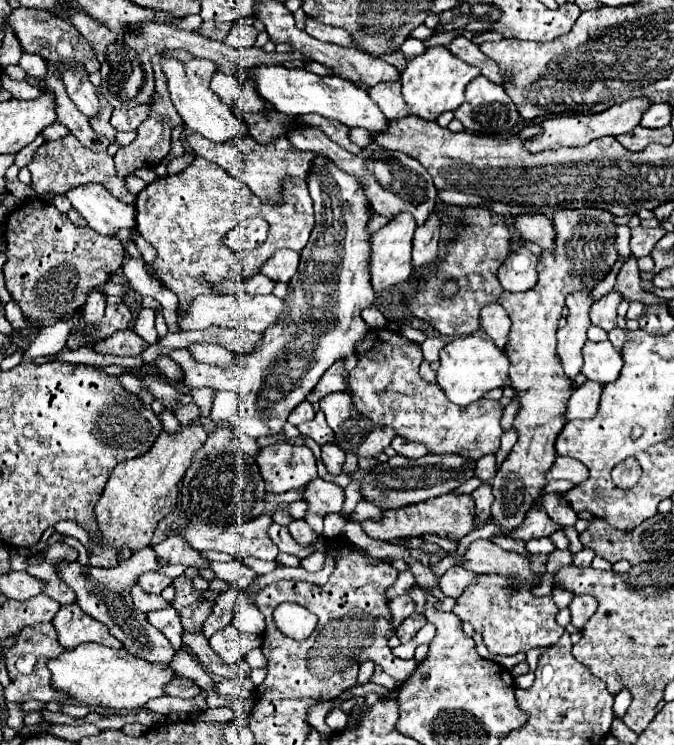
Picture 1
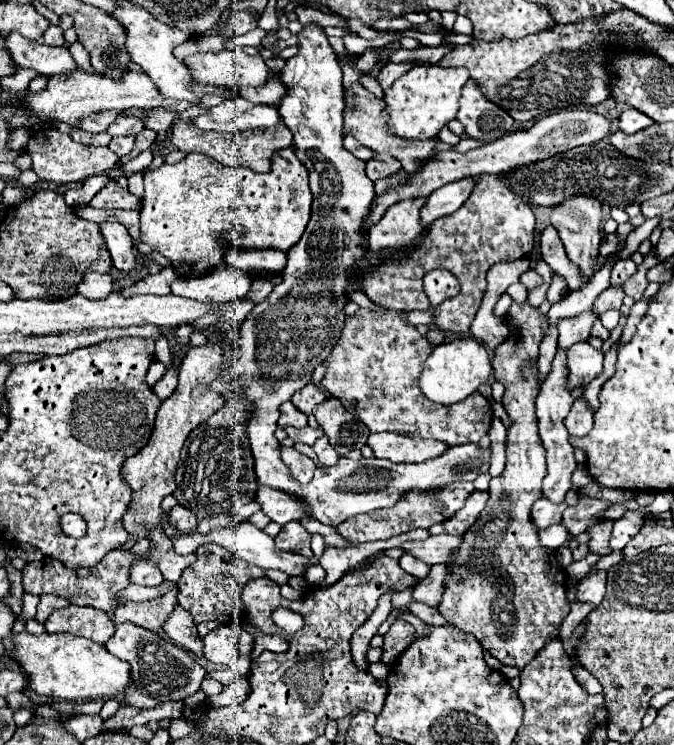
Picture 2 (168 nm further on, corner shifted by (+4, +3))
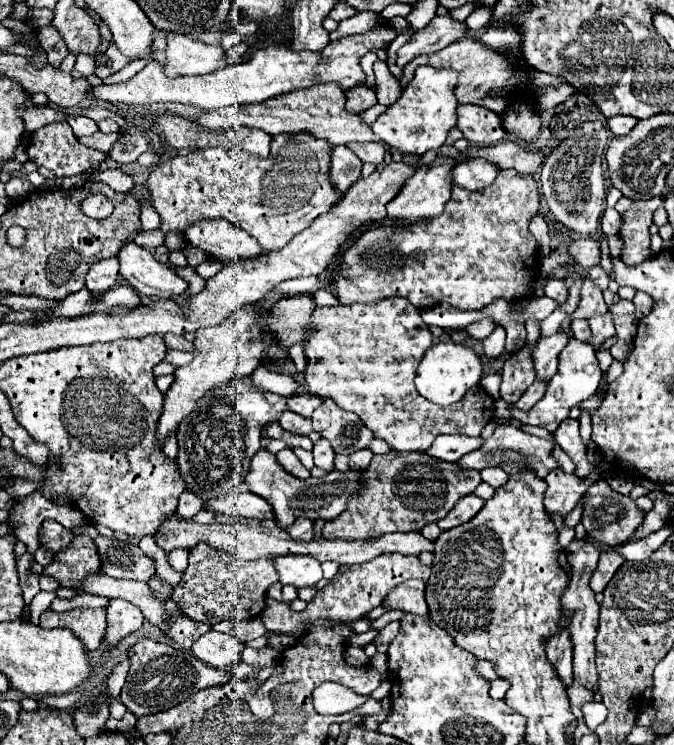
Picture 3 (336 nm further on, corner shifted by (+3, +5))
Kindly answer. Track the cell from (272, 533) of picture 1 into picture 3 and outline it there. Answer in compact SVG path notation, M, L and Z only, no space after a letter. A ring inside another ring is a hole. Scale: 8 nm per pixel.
M297 518L291 526L285 528L285 532L295 540L309 542L309 540L313 540L313 522L309 518Z

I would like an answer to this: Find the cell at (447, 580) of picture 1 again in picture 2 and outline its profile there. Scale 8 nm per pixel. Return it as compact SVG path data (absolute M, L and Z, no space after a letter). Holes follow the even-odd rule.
M444 564L432 566L430 574L414 586L412 600L414 602L424 602L424 604L436 608L440 604L442 592L444 592L444 584L442 584L444 576L448 576L448 568Z

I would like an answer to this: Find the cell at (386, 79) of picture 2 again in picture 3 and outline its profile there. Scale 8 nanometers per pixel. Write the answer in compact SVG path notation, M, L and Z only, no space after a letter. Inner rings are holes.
M435 16L433 22L429 22L423 30L413 34L417 38L411 38L405 46L399 48L397 66L405 68L419 54L433 54L443 50L451 42L463 38L465 30L467 30L465 22L451 20L449 16Z

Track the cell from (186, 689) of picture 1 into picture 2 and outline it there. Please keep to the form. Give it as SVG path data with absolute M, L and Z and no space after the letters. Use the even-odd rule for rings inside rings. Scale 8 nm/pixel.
M116 624L116 634L106 642L106 650L132 666L132 684L128 684L124 702L138 710L148 710L168 700L184 700L200 690L206 676L206 670L198 664L196 656L134 624Z

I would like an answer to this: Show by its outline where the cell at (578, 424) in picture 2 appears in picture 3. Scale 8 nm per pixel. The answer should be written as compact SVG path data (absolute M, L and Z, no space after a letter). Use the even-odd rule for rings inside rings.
M567 418L565 422L561 422L561 426L555 432L555 440L575 462L575 466L577 466L575 474L579 478L587 478L595 470L595 466L589 464L589 460L587 460L585 446L583 446L581 436L579 436L579 420Z

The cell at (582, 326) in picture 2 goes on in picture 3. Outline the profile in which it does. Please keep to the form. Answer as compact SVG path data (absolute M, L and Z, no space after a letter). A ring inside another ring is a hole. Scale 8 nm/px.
M557 332L539 340L539 344L533 350L537 378L553 378L553 374L557 372L559 352L569 344L569 340L571 336L567 332Z

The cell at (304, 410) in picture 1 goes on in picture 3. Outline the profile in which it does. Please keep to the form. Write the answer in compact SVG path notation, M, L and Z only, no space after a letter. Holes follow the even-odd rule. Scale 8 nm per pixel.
M285 410L285 412L281 414L279 424L281 424L285 430L293 432L293 434L309 434L309 432L313 430L309 418L301 418L301 416L297 416L295 412L291 412L291 410Z

